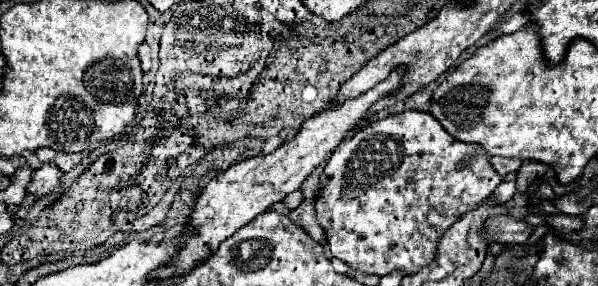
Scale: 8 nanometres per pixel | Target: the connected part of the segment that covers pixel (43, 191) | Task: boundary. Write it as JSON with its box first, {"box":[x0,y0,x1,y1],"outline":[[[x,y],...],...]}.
{"box":[28,164,62,196],"outline":[[[44,164],[42,168],[32,172],[32,180],[28,184],[28,192],[36,194],[36,196],[46,196],[50,190],[54,190],[58,186],[62,172],[58,170],[58,166],[54,164]]]}

